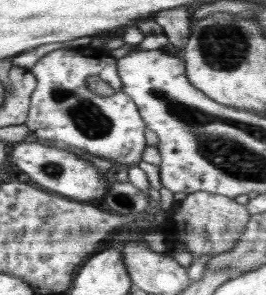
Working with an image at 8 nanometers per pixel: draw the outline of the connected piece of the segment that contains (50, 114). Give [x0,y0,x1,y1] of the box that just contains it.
[24,47,147,166]

